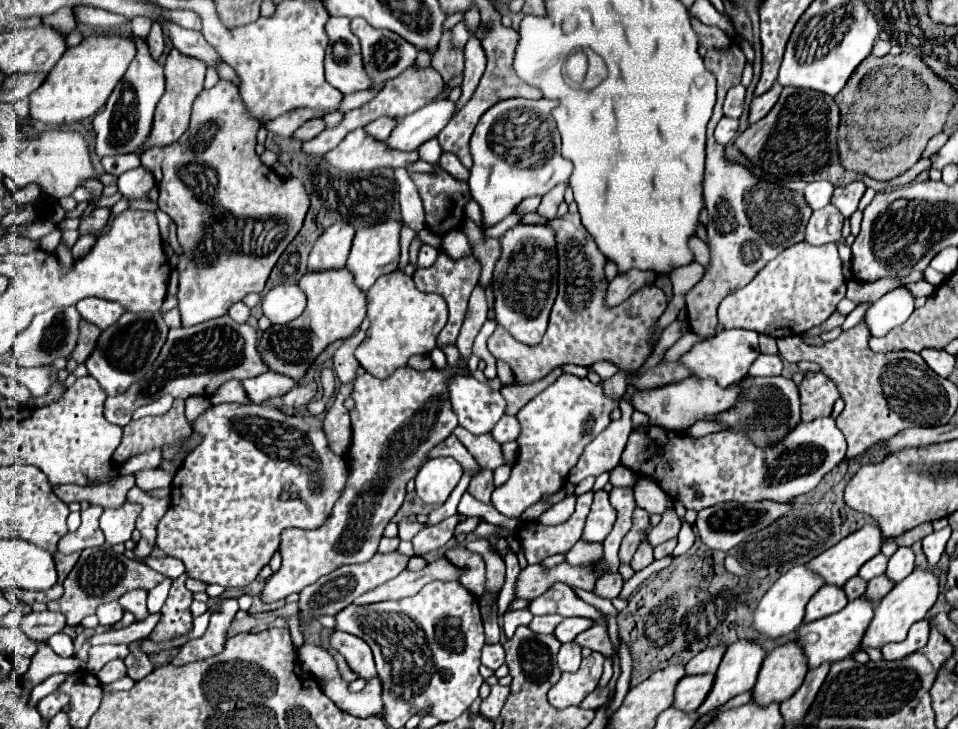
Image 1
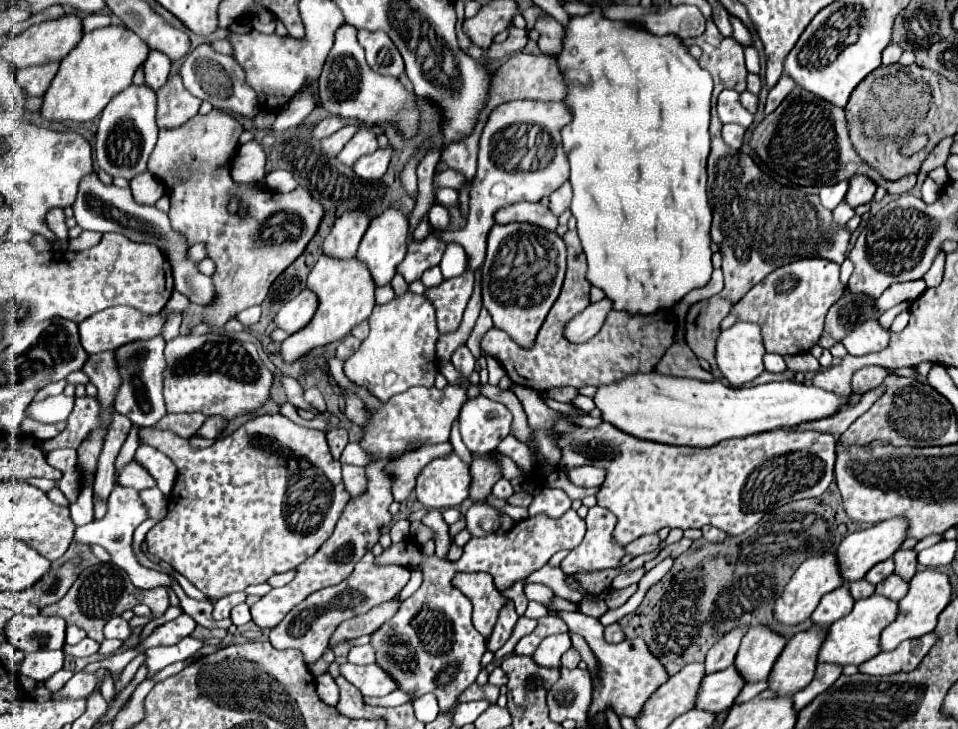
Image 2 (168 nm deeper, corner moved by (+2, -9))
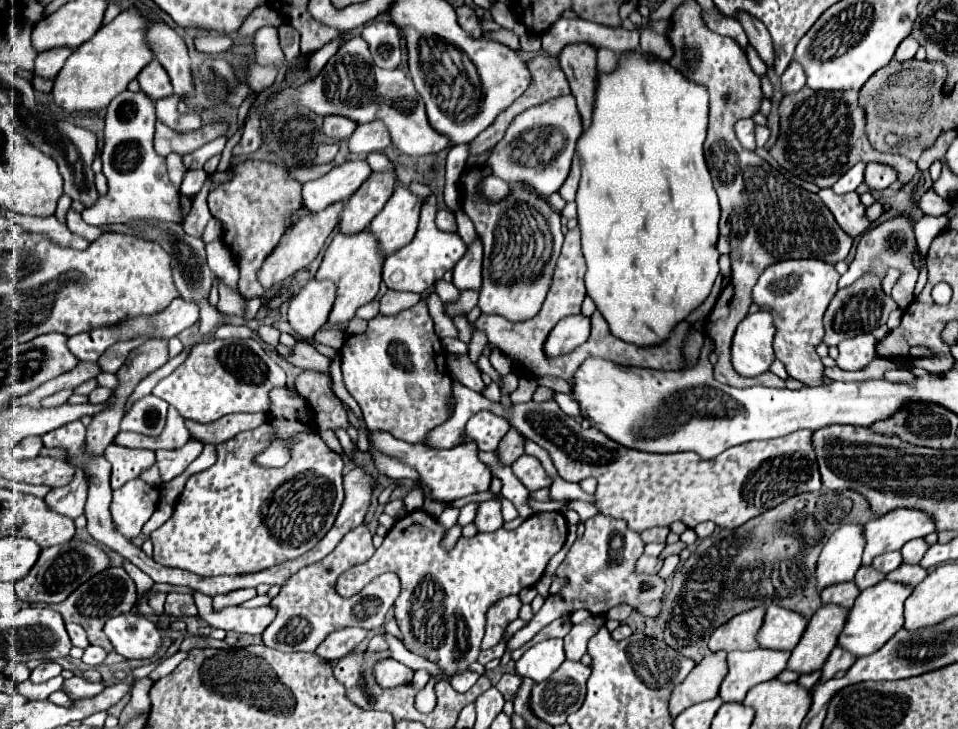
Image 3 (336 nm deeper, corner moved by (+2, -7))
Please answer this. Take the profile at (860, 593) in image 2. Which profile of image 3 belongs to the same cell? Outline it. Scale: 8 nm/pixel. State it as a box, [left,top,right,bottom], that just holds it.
[853,565,885,591]

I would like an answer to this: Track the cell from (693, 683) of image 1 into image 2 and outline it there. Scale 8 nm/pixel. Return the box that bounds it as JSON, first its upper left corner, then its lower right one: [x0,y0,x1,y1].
[697,665,747,713]

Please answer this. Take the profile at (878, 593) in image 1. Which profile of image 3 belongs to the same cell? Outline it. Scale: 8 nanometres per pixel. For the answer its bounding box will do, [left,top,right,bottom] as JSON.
[887,563,927,587]

